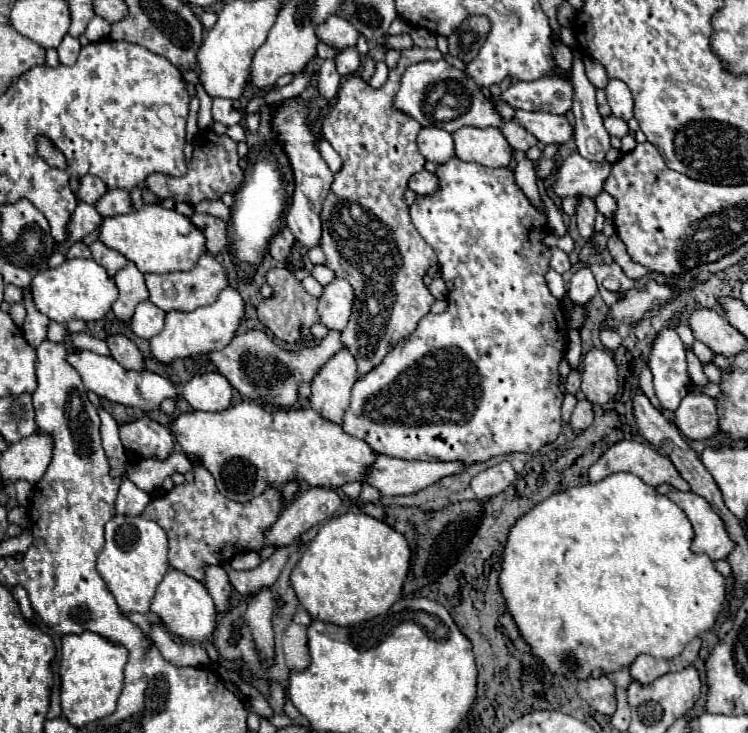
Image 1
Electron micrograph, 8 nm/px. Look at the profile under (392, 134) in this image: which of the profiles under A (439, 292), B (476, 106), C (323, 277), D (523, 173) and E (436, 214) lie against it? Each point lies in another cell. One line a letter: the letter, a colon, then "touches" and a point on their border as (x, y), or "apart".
A: touches (431, 294)
B: touches (399, 86)
C: touches (331, 270)
D: apart
E: touches (394, 345)

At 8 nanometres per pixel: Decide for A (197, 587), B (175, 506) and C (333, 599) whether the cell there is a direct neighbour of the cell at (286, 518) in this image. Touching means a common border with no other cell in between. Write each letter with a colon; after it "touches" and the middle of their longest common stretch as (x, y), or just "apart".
A: apart
B: touches (269, 528)
C: touches (330, 517)

